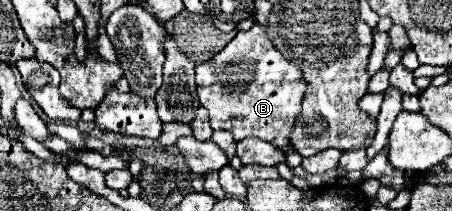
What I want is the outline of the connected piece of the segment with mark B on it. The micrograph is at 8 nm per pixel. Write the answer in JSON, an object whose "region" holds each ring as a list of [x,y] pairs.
{"region":[[[263,25],[239,31],[219,55],[195,67],[195,79],[199,101],[209,111],[213,129],[229,131],[235,141],[257,137],[275,147],[287,145],[293,121],[301,109],[305,81],[299,69],[283,59],[271,41],[267,41]]]}

